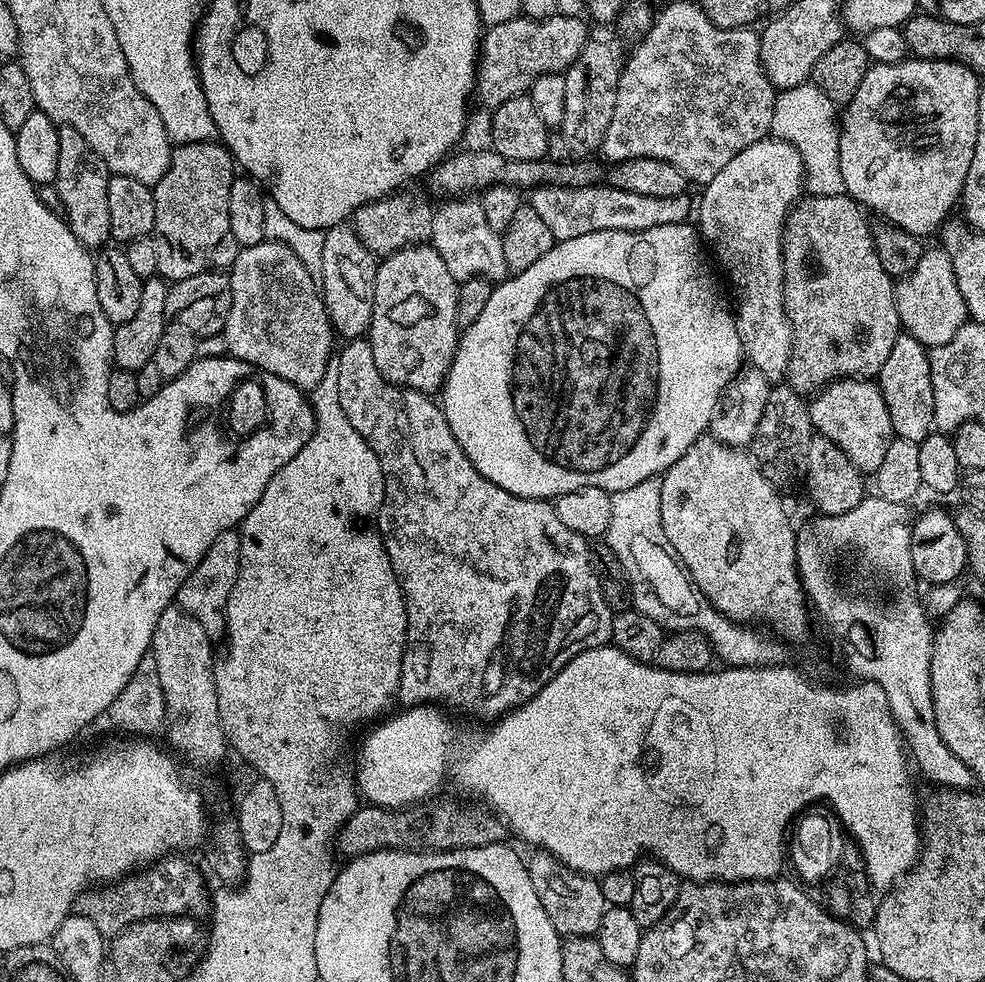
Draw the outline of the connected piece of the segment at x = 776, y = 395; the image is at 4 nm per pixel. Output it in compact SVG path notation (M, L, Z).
M780 382L769 387L766 398L766 410L762 410L762 419L758 421L758 430L754 430L754 438L750 445L751 455L757 464L764 469L765 476L781 485L803 481L806 470L806 450L810 450L810 442L814 429L808 413L809 401L801 393Z

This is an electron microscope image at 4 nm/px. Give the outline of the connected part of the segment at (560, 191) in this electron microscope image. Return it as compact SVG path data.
M545 184L543 188L531 189L530 206L542 217L542 222L546 222L556 242L578 238L582 234L594 234L598 230L640 232L650 226L679 224L689 219L689 195L650 198L613 186L598 187L556 188L553 184Z

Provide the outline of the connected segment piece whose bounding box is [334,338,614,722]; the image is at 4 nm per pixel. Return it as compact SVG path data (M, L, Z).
M367 339L349 340L343 345L345 348L339 349L338 355L335 357L334 363L338 366L338 399L342 402L342 410L346 414L346 418L350 418L350 426L354 426L354 430L358 430L358 434L362 434L362 438L366 438L366 442L370 446L370 450L374 450L374 454L378 454L380 465L382 466L382 474L384 475L384 501L380 503L380 510L375 519L376 527L380 534L380 541L384 544L386 554L390 558L390 562L394 566L394 574L400 583L400 589L404 595L404 605L406 606L406 614L408 615L408 641L404 644L404 657L402 658L402 678L400 679L400 691L398 700L401 705L415 706L418 704L430 704L433 706L443 706L445 709L453 710L457 708L460 712L465 712L468 716L481 716L487 722L495 721L497 718L513 712L516 708L521 708L526 702L530 702L530 698L534 698L538 694L538 690L542 690L542 686L546 686L546 682L550 682L550 678L554 678L558 674L558 670L562 670L562 666L566 666L566 662L570 662L578 654L582 654L591 648L603 648L612 639L612 617L614 615L609 608L606 598L602 598L602 590L598 586L598 578L596 571L592 569L592 553L590 544L585 537L579 536L574 530L570 530L570 526L566 526L558 518L555 507L546 500L531 500L530 498L522 498L510 494L510 490L502 490L502 486L494 486L494 482L490 482L482 474L478 474L478 470L474 470L474 466L470 462L470 458L466 458L466 454L462 450L462 446L458 446L458 438L454 438L454 434L450 430L450 426L444 417L443 407L439 403L436 404L431 395L427 392L419 392L418 390L410 390L409 388L400 388L397 384L391 384L386 378L382 378L382 374L378 370L378 366L374 366L374 354L372 347L368 345Z

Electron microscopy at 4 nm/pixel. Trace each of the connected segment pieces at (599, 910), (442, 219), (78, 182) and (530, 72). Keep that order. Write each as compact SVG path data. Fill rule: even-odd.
M540 850L535 855L533 860L527 861L528 873L534 882L534 894L538 894L538 902L542 902L542 910L546 910L546 918L550 918L554 930L564 938L595 937L602 926L606 907L599 879L575 872L549 852Z
M462 196L443 201L444 204L433 211L429 241L438 250L447 270L457 282L478 276L499 282L508 274L501 233L491 229L483 203L479 199L472 199L476 198Z
M65 124L59 125L58 134L58 174L54 191L60 199L62 215L68 222L68 229L78 238L83 248L100 250L109 243L112 231L110 230L110 201L106 199L108 189L108 167L94 154L90 142Z
M523 14L515 20L502 22L501 25L489 27L480 41L480 54L476 66L475 99L481 100L488 110L502 106L512 96L512 88L520 88L527 93L540 76L563 73L578 58L584 44L589 42L588 28L580 21L579 15L551 16L549 20L533 20Z

